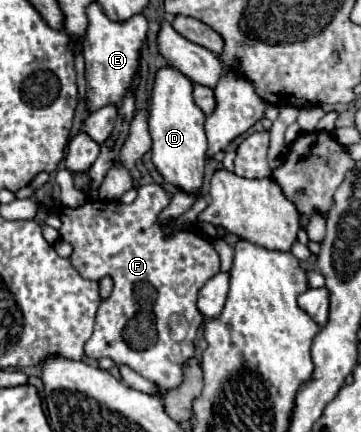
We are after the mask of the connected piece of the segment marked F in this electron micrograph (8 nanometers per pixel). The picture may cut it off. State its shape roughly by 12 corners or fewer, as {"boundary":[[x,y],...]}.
{"boundary":[[170,195],[62,207],[83,278],[114,281],[86,357],[158,387],[194,355],[214,247]]}

